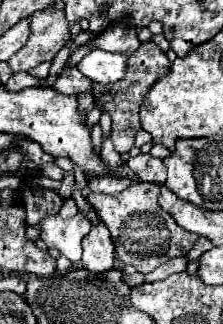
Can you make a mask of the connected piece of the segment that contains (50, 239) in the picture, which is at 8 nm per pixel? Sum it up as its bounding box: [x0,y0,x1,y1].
[40,215,92,263]

